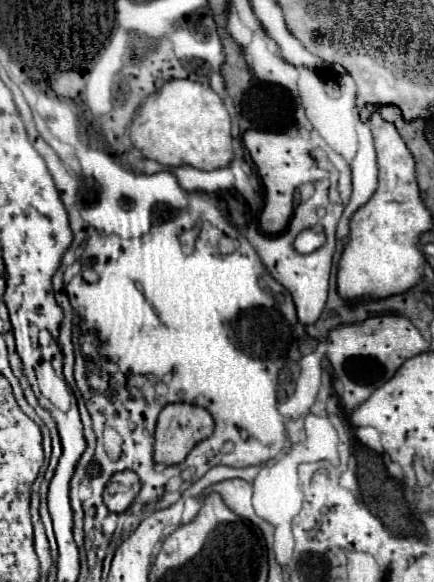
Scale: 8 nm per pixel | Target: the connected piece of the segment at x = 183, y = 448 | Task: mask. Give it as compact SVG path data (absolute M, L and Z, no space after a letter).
M176 402L168 404L156 424L156 444L154 444L154 460L164 462L164 464L178 464L182 462L188 452L204 438L208 438L214 432L214 418L206 408L200 408L196 404L186 404L186 402Z

